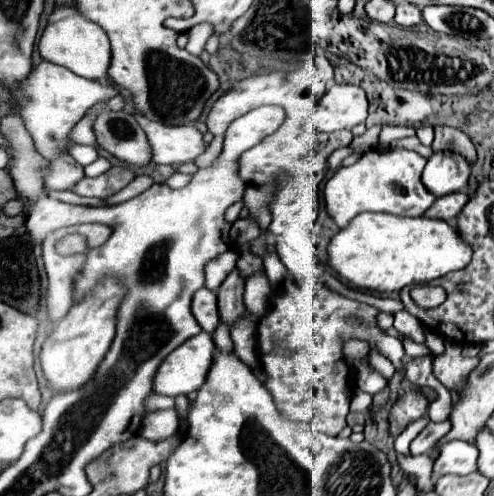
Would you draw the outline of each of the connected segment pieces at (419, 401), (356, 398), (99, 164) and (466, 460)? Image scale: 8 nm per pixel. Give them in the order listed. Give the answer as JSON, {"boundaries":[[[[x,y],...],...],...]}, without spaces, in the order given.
{"boundaries":[[[[404,384],[404,392],[398,398],[398,404],[390,412],[390,434],[398,436],[408,422],[420,418],[426,412],[426,398],[416,392],[414,384]]],[[[354,392],[352,402],[350,402],[350,412],[368,414],[370,406],[372,406],[372,396],[370,394],[366,394],[366,392]]],[[[100,156],[96,162],[92,162],[90,166],[86,166],[84,168],[84,174],[87,177],[96,177],[100,176],[100,174],[104,174],[104,172],[106,172],[106,170],[110,170],[110,168],[112,168],[112,166],[110,166],[110,162],[108,162],[106,158],[102,158],[102,156]]],[[[450,442],[440,450],[438,460],[434,462],[434,476],[444,474],[472,474],[478,470],[478,448],[466,442]]]]}

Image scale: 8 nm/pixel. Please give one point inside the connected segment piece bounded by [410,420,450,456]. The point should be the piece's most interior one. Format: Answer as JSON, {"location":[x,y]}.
{"location":[432,433]}

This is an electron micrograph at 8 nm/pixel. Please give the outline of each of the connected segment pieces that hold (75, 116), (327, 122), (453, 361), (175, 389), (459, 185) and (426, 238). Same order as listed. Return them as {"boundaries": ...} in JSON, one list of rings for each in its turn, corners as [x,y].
{"boundaries":[[[[42,60],[38,66],[32,66],[30,74],[20,82],[20,86],[12,84],[10,90],[20,104],[24,126],[34,138],[36,150],[44,158],[54,158],[58,152],[66,152],[66,144],[62,144],[62,140],[68,140],[70,130],[86,114],[86,110],[98,100],[116,96],[116,88],[106,88],[96,82],[90,82],[70,72],[68,68],[56,66],[46,60]]],[[[334,84],[318,102],[316,128],[334,132],[362,124],[368,116],[366,92],[354,84]]],[[[444,340],[444,352],[438,356],[432,356],[432,370],[434,376],[448,386],[448,390],[462,390],[462,384],[466,384],[466,376],[470,374],[470,368],[478,362],[478,358],[464,358],[462,356],[462,344]]],[[[200,332],[188,338],[172,354],[166,356],[162,366],[154,376],[154,392],[164,396],[188,396],[196,392],[210,370],[214,358],[212,334]]],[[[434,152],[422,172],[422,182],[434,196],[446,196],[468,186],[470,164],[458,152]]],[[[382,212],[358,214],[328,246],[330,266],[360,288],[392,292],[408,284],[424,284],[448,272],[462,270],[472,260],[472,246],[460,232],[438,218],[404,218]]]]}

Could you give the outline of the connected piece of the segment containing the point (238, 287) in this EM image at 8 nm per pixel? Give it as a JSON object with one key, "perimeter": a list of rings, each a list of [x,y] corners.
{"perimeter":[[[234,268],[228,278],[222,282],[218,288],[218,310],[220,310],[220,320],[226,322],[228,326],[234,326],[234,322],[246,314],[242,294],[244,294],[244,278],[238,268]]]}

